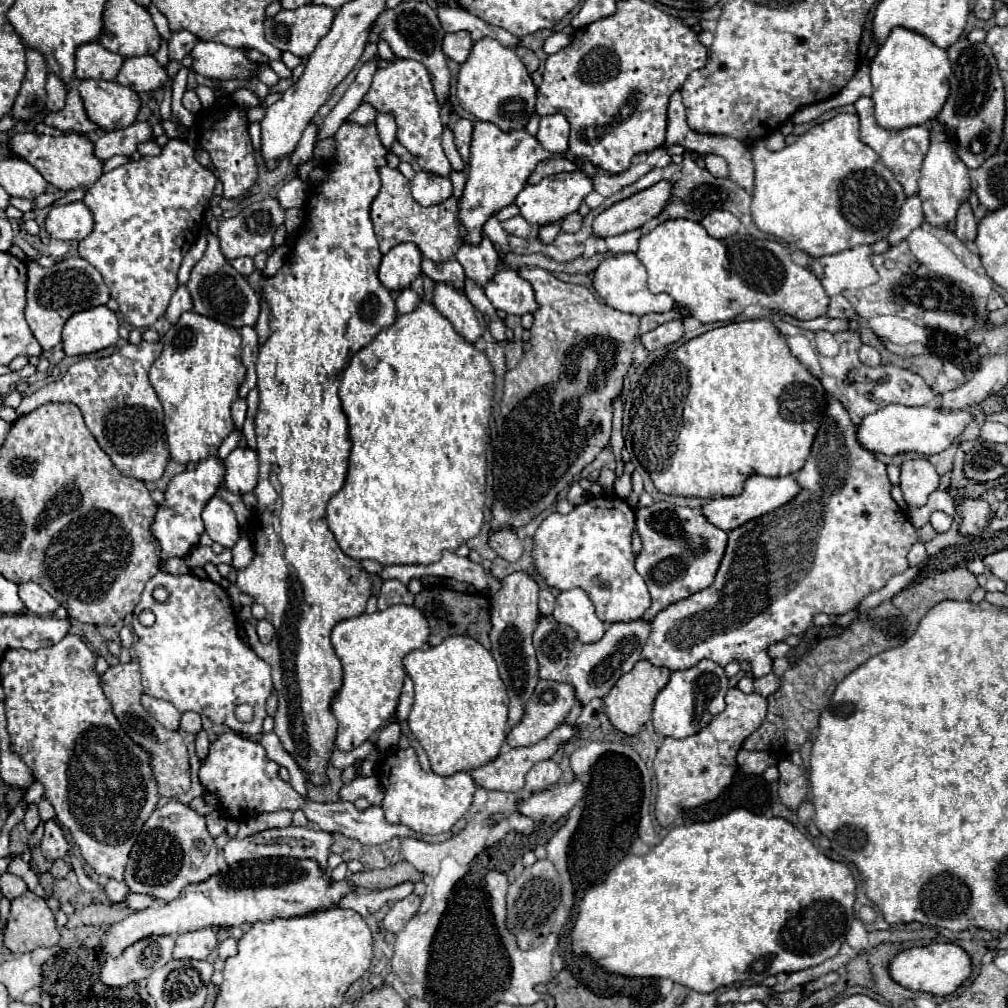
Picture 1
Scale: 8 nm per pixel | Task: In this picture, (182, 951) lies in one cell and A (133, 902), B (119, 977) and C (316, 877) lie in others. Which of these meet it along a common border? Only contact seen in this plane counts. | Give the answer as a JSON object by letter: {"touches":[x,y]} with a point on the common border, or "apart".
{"A":"apart","B":{"touches":[174,946]},"C":{"touches":[196,930]}}

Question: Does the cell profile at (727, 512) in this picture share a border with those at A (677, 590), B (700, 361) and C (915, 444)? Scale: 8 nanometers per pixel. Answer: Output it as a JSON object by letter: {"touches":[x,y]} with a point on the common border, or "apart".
{"A":{"touches":[711,522]},"B":{"touches":[744,483]},"C":"apart"}

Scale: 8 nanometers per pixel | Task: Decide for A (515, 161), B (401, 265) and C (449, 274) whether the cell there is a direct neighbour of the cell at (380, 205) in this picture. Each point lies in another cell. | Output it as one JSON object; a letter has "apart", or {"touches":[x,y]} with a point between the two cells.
{"A":{"touches":[458,218]},"B":{"touches":[406,242]},"C":{"touches":[437,262]}}

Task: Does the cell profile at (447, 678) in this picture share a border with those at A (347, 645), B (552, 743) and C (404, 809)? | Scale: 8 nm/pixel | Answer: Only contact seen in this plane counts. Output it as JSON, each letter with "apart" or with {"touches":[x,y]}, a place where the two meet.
{"A":{"touches":[407,654]},"B":{"touches":[486,762]},"C":{"touches":[449,774]}}

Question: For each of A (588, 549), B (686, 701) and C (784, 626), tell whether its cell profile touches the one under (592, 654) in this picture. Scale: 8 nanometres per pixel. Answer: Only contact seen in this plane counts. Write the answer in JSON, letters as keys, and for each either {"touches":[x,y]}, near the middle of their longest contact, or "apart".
{"A":{"touches":[625,621]},"B":"apart","C":{"touches":[646,639]}}

